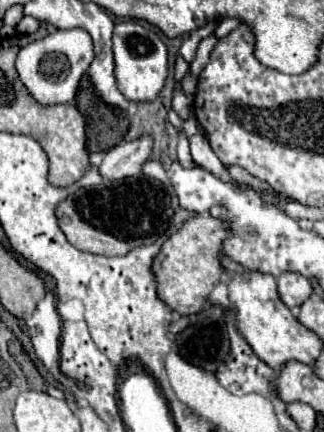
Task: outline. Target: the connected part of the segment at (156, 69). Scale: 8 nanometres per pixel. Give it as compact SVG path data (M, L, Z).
M117 22L113 30L113 54L115 54L115 78L121 94L139 104L139 102L151 102L159 96L159 92L165 86L165 78L169 74L167 70L167 46L163 40L143 28L135 22Z

